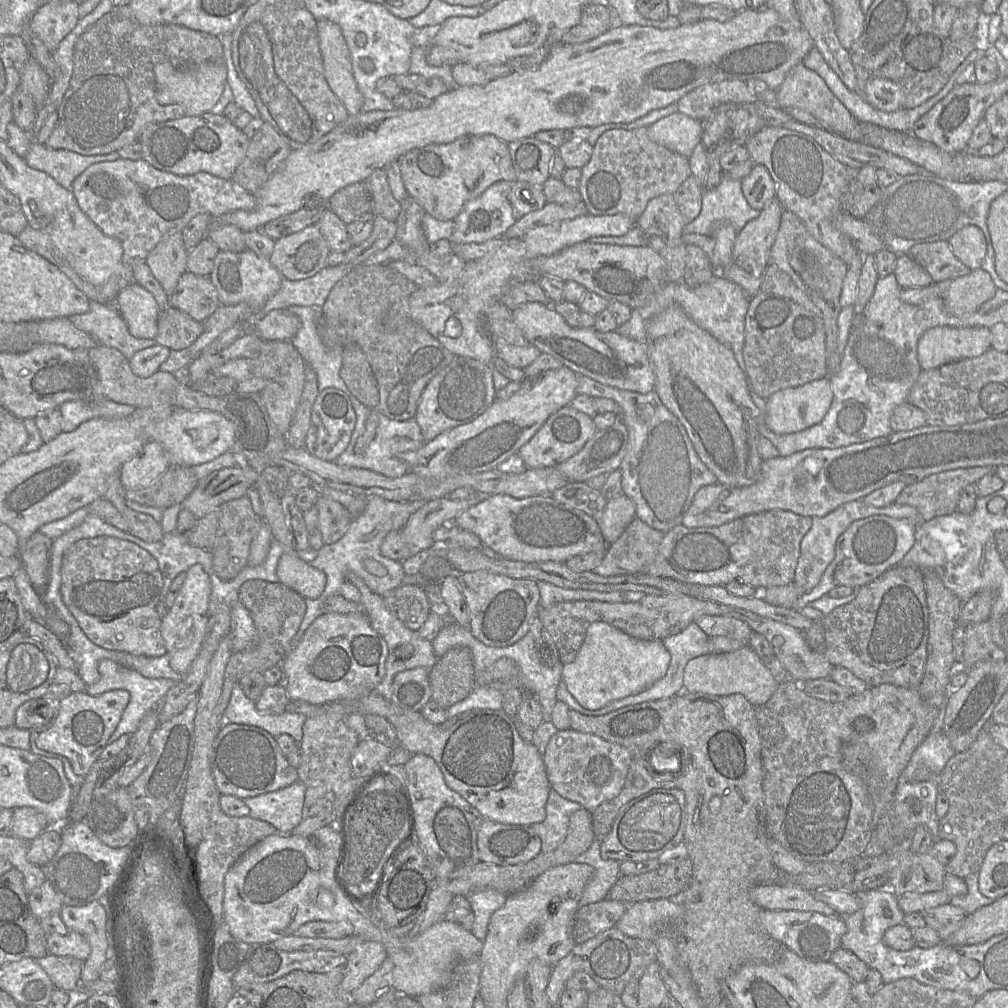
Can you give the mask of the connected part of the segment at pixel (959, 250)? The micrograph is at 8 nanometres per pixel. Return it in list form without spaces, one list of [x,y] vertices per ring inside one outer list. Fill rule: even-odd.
[[[975,225],[966,226],[954,234],[949,243],[954,255],[971,271],[981,268],[987,244],[980,228]]]

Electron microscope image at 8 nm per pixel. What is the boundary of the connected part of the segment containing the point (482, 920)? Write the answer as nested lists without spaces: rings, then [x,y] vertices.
[[[480,889],[472,892],[467,899],[475,916],[471,932],[484,941],[492,914],[504,905],[507,896],[494,889]]]

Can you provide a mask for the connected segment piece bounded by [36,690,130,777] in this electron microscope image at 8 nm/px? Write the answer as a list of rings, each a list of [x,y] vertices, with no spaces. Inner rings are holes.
[[[112,690],[98,696],[86,692],[72,692],[61,701],[54,724],[36,738],[38,748],[66,757],[74,773],[84,777],[98,761],[100,754],[115,731],[130,695],[125,690]]]

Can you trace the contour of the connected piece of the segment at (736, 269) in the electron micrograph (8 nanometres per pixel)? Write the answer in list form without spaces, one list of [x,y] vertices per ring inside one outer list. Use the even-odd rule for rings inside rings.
[[[776,197],[773,198],[760,211],[757,218],[749,221],[737,233],[732,249],[731,262],[725,269],[719,270],[725,278],[739,285],[749,297],[760,292],[763,275],[769,264],[771,247],[781,222],[782,210],[783,207],[779,200]]]

